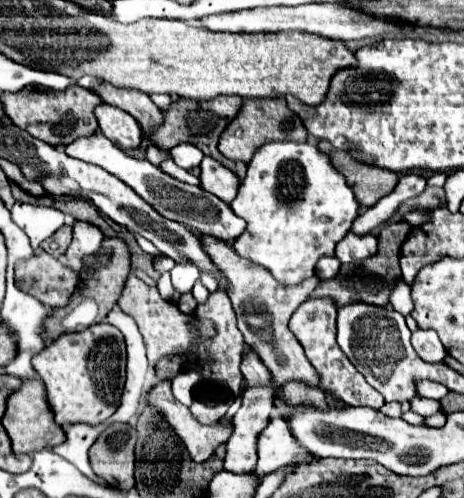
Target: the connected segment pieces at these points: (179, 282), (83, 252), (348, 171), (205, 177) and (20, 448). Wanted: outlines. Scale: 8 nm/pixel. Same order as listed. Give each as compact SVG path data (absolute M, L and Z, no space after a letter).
M188 261L186 264L176 263L170 270L170 276L172 276L174 288L180 290L180 294L184 294L192 290L194 282L200 278L200 271L193 261Z
M74 222L72 236L72 244L66 250L68 260L82 260L84 256L94 254L104 240L104 234L88 222Z
M324 140L318 142L318 148L328 154L332 158L332 166L346 176L348 184L356 194L356 200L364 208L374 206L398 184L398 174L388 174L388 170L376 170L376 166L364 166L364 162L356 162L350 154L344 154L344 150L332 150L332 146L328 146L328 142Z
M204 158L200 164L200 186L212 194L216 194L224 202L232 202L238 192L238 176L220 162Z
M30 378L30 380L24 380L22 386L14 390L6 400L6 412L4 412L2 424L12 440L12 450L16 454L20 452L32 454L36 450L54 448L60 442L64 442L64 430L56 426L56 422L52 422L52 412L48 410L48 402L44 396L46 396L46 390L40 378Z

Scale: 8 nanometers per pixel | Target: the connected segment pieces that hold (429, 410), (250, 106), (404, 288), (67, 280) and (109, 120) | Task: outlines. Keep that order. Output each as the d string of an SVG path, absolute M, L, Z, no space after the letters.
M415 396L409 401L412 411L418 413L423 417L432 416L437 412L441 412L440 403L436 400Z
M244 98L242 106L240 106L240 114L236 114L236 118L226 126L224 134L220 136L218 142L218 150L230 158L230 160L242 160L242 162L250 162L254 150L260 144L266 142L276 142L276 140L294 140L294 142L304 142L308 136L308 132L304 130L304 124L300 122L298 114L292 112L286 106L284 98L268 98L268 100L256 100L256 98Z
M398 280L396 286L392 288L392 294L390 294L390 304L396 312L400 312L402 316L408 316L414 308L414 302L412 302L412 296L410 296L410 286L404 282L404 280Z
M42 252L14 266L16 286L32 294L46 306L66 306L70 294L78 288L78 274L62 266L54 256Z
M100 104L96 110L96 120L106 138L110 138L122 150L134 150L140 146L142 128L140 124L124 110L110 104Z

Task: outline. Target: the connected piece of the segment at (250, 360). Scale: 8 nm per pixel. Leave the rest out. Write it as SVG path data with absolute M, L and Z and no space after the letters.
M246 346L248 356L242 360L242 374L246 378L248 384L268 384L270 382L270 372L266 370L266 366L260 362L260 358Z

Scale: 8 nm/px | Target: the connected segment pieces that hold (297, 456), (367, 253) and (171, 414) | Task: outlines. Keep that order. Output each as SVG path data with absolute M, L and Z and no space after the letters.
M276 414L268 428L258 438L258 466L254 470L256 478L262 480L266 474L286 466L286 464L312 464L316 458L296 444L284 418Z
M348 232L338 244L336 244L336 258L340 262L358 262L364 258L370 258L376 254L378 242L372 234L360 236L354 232Z
M168 380L158 382L144 398L162 410L164 420L182 438L182 442L188 448L190 458L194 462L206 462L220 444L228 442L228 438L232 434L232 426L224 426L220 422L204 426L196 418L192 418L190 408L180 404L174 398Z

